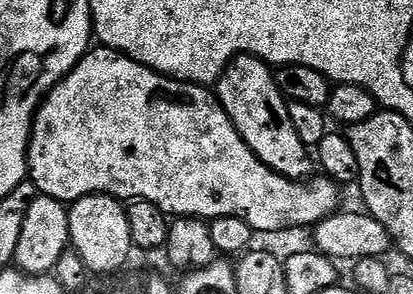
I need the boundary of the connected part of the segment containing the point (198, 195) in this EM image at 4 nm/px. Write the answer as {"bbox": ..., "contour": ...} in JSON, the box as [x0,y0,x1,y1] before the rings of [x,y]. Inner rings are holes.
{"bbox":[27,47,341,234],"contour":[[[95,47],[92,48],[75,66],[73,71],[68,77],[64,77],[63,80],[58,81],[54,87],[47,92],[47,96],[43,98],[42,105],[39,106],[39,110],[35,112],[35,120],[31,123],[31,142],[27,148],[27,176],[29,178],[30,184],[34,185],[36,190],[44,197],[52,197],[58,201],[64,203],[74,203],[80,201],[83,197],[91,197],[95,193],[105,193],[109,197],[117,197],[120,201],[124,203],[130,203],[132,201],[148,201],[153,203],[159,208],[163,213],[170,215],[172,218],[176,217],[197,217],[200,219],[214,219],[216,217],[240,217],[245,219],[245,223],[249,223],[249,227],[256,234],[259,233],[283,233],[286,229],[303,229],[308,225],[308,227],[314,227],[323,221],[327,217],[331,217],[339,208],[339,193],[341,193],[340,186],[336,185],[334,181],[329,177],[322,175],[316,176],[314,179],[308,179],[306,181],[290,181],[288,177],[283,177],[280,173],[275,173],[271,170],[268,165],[263,161],[257,159],[257,155],[248,147],[246,143],[239,137],[239,132],[237,127],[233,127],[233,123],[229,119],[229,115],[225,112],[221,106],[219,106],[218,96],[210,88],[204,87],[202,85],[190,85],[187,81],[175,81],[172,77],[168,77],[161,73],[154,73],[149,67],[145,67],[141,63],[137,63],[133,59],[129,59],[124,53],[118,53],[112,49],[106,47]]]}

